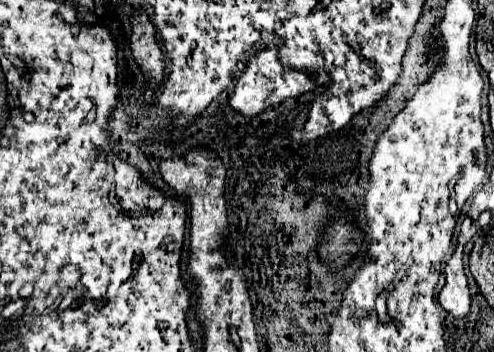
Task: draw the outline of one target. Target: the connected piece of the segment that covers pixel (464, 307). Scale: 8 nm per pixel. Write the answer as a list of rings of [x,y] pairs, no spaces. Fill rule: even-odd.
[[[458,247],[450,261],[446,263],[446,285],[442,287],[438,301],[440,305],[452,315],[452,317],[466,317],[470,313],[470,293],[468,293],[468,281],[464,273],[464,263],[462,263],[462,249]]]

